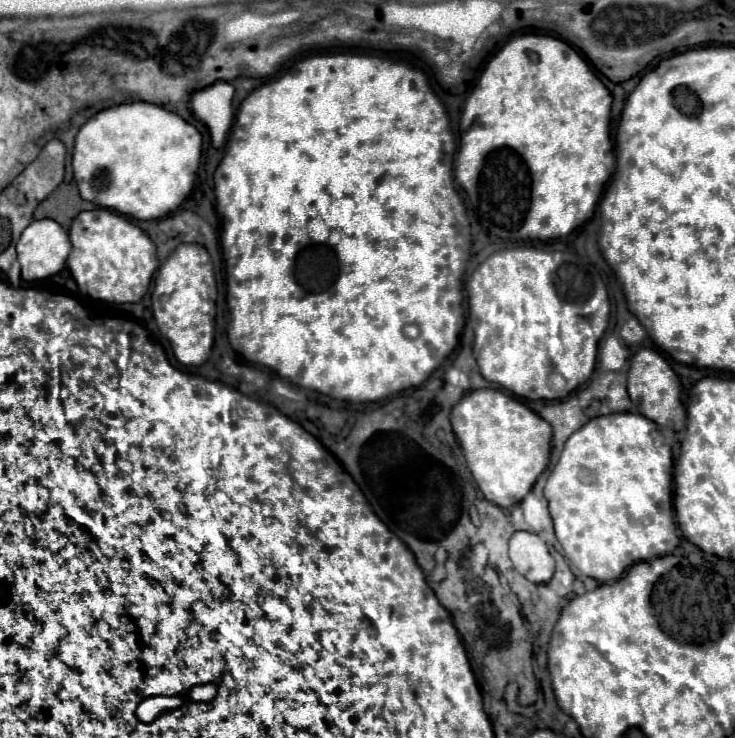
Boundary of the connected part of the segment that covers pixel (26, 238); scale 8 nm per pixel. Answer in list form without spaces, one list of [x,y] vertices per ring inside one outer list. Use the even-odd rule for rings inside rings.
[[[34,220],[16,246],[26,282],[42,280],[58,274],[70,254],[70,240],[66,230],[54,220]]]

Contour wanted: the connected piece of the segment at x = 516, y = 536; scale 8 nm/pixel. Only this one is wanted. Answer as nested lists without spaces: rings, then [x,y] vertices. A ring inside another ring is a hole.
[[[514,532],[510,538],[510,560],[530,582],[544,584],[554,574],[554,558],[538,534]]]

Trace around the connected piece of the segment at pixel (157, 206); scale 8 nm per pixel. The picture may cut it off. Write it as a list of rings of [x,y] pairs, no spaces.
[[[122,104],[92,116],[78,132],[72,168],[80,196],[120,214],[154,220],[178,209],[194,188],[202,136],[178,114],[156,104]]]

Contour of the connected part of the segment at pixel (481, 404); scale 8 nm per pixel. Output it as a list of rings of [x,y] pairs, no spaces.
[[[484,388],[468,392],[452,408],[450,422],[484,498],[502,508],[516,506],[548,466],[552,438],[550,424],[500,390]]]

